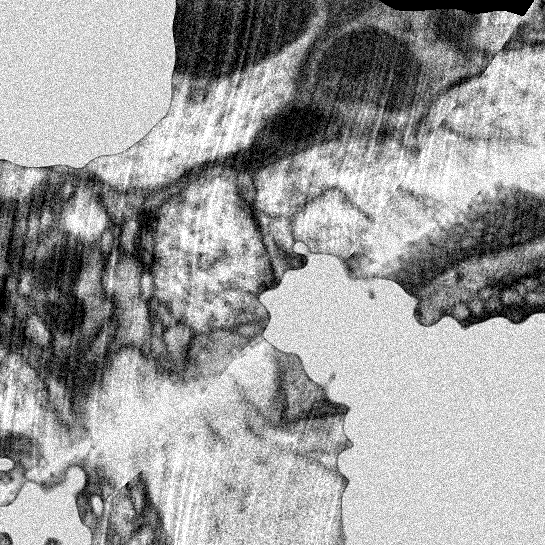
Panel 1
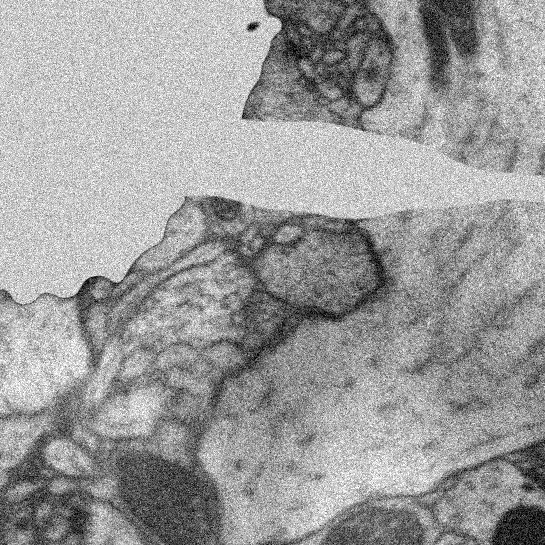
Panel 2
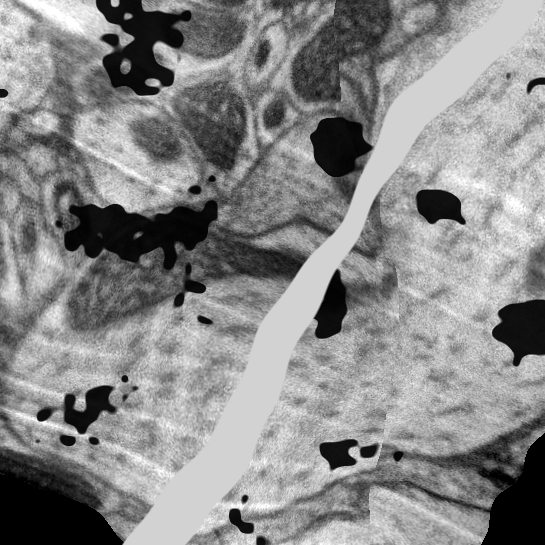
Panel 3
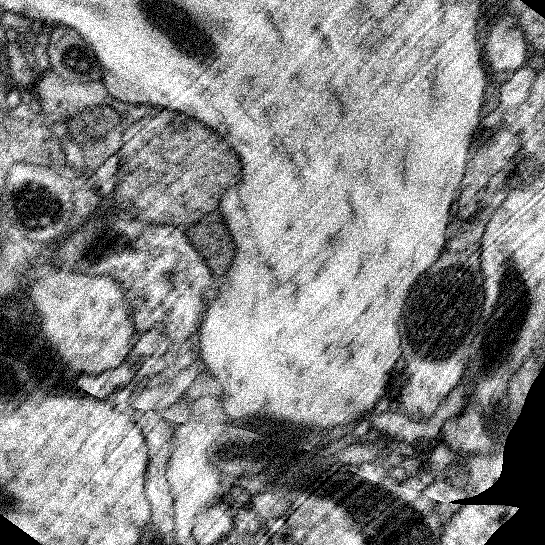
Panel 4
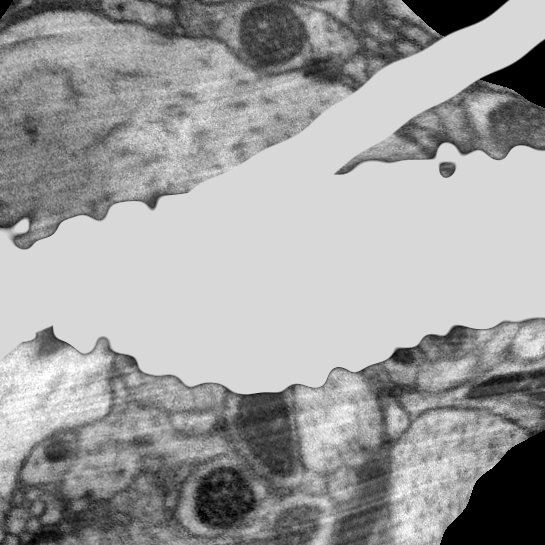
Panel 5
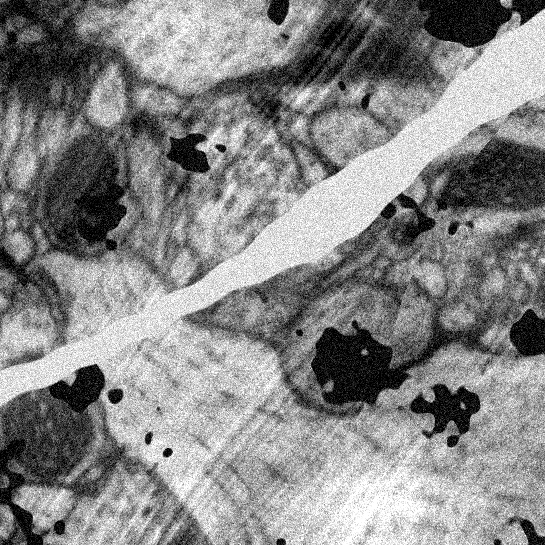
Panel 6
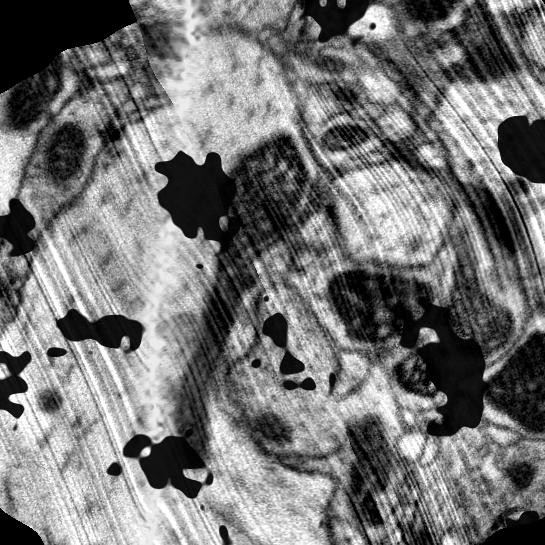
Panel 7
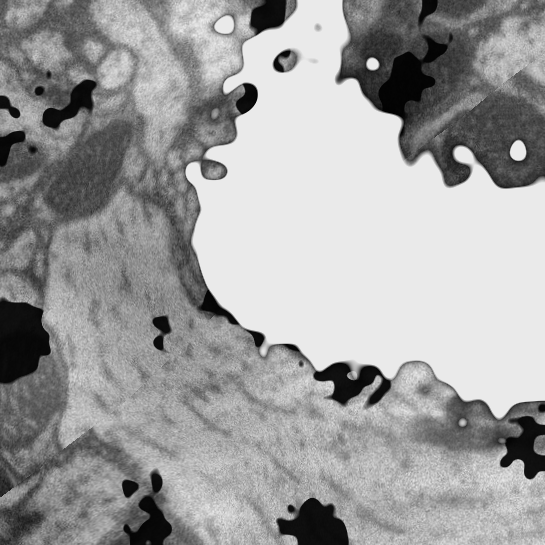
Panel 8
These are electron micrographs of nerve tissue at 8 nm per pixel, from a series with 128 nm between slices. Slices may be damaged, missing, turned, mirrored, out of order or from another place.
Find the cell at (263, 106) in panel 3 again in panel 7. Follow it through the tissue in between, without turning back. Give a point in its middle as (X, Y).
(354, 370)

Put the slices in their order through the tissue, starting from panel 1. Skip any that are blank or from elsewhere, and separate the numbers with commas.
1, 6, 2, 8, 4, 5, 7, 3

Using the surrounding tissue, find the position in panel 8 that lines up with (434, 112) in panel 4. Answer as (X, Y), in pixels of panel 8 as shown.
(214, 494)

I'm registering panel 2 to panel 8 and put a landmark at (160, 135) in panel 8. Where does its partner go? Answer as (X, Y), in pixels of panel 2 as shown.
(123, 394)

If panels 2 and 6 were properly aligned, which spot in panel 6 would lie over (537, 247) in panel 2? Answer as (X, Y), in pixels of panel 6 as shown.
(380, 525)

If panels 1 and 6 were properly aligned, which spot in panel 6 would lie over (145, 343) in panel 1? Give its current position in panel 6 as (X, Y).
(150, 283)

